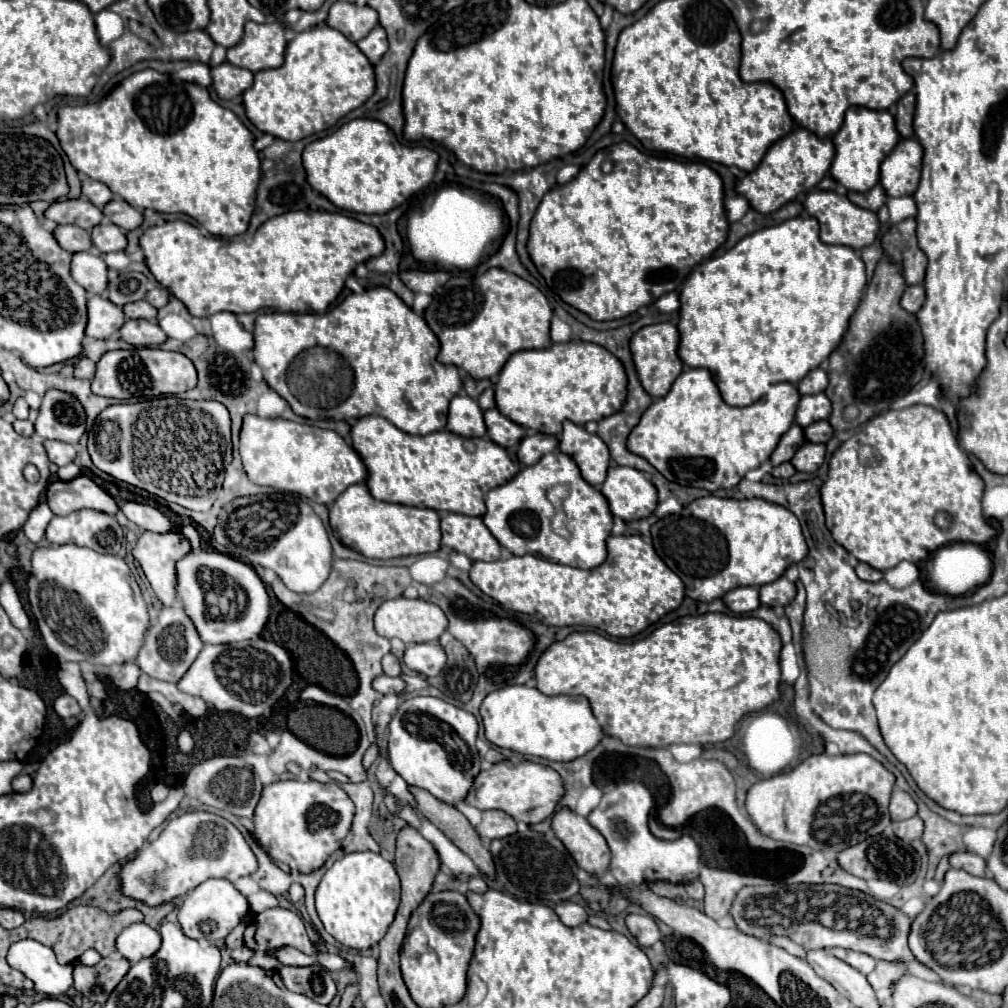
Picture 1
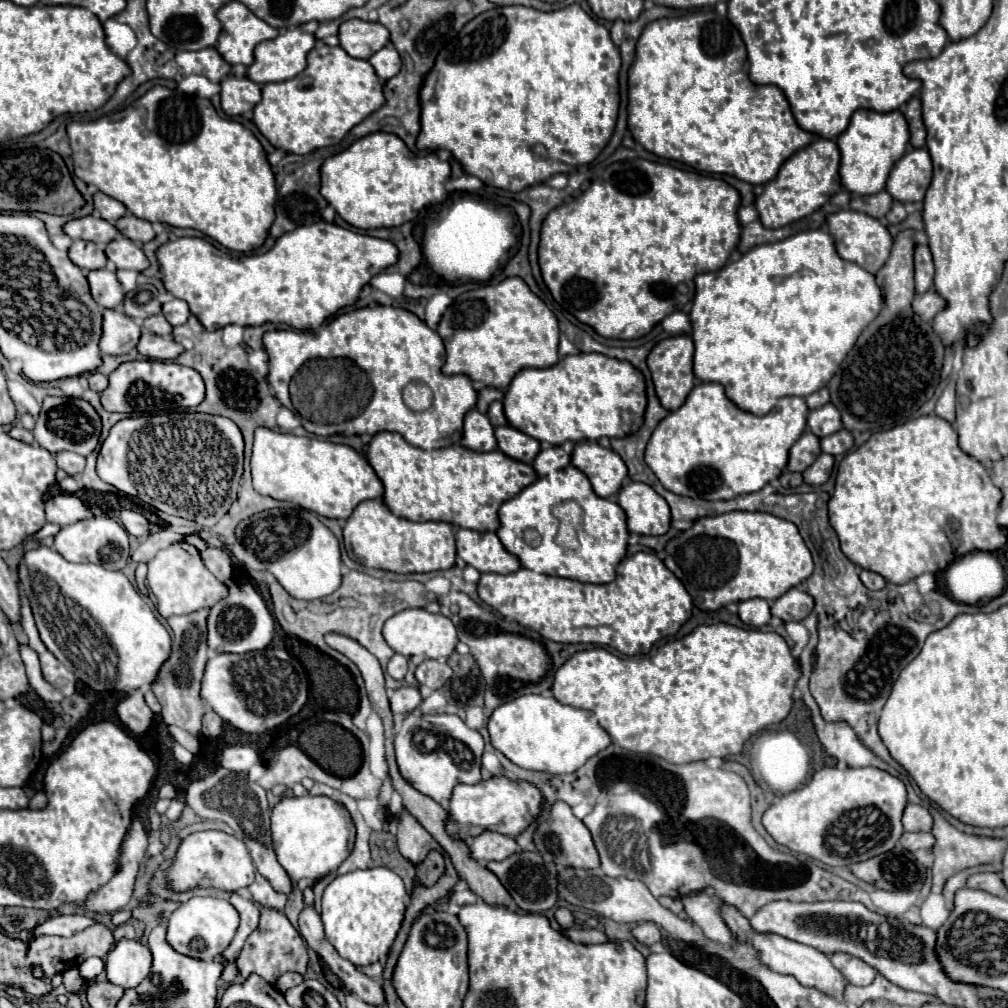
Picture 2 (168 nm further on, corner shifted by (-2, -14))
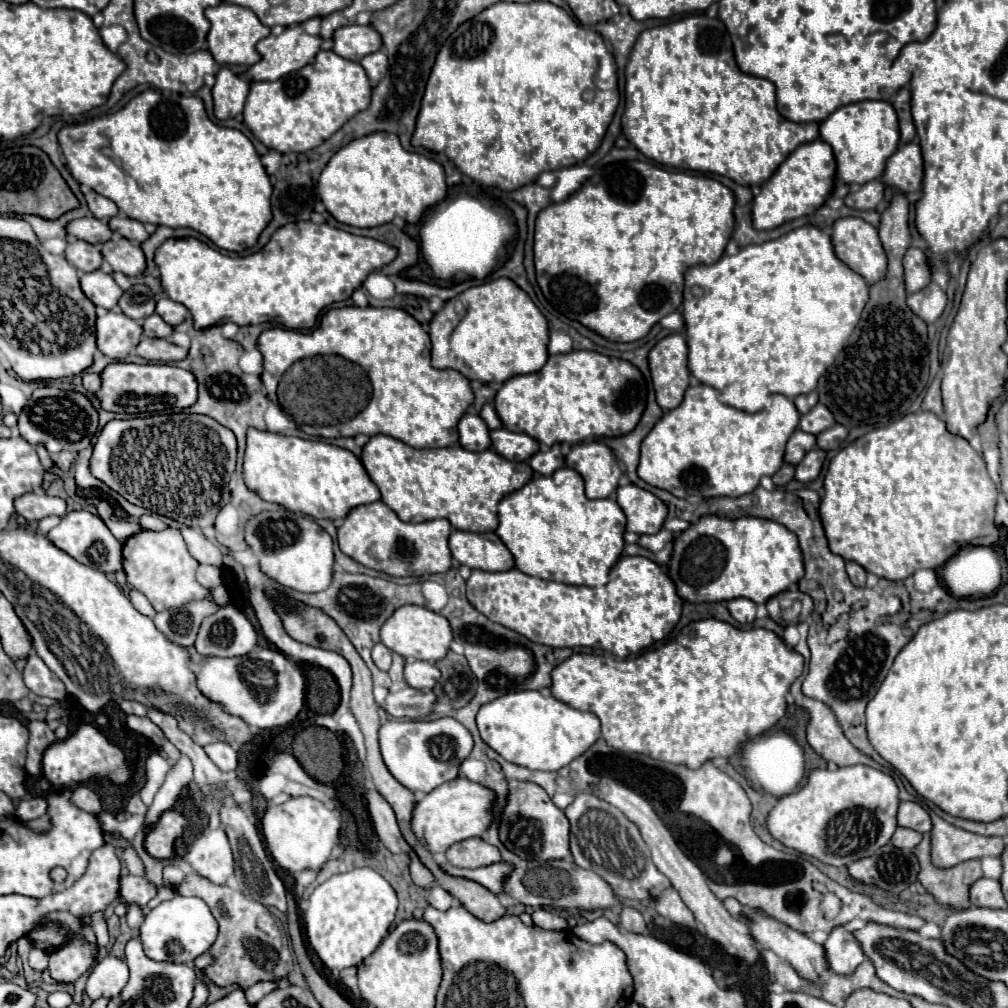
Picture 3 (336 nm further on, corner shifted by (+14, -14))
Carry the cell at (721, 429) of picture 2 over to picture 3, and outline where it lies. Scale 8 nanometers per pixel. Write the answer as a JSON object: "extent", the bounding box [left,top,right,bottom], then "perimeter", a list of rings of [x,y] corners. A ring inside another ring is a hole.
{"extent":[638,384,800,498],"perimeter":[[[706,384],[690,386],[684,394],[684,400],[678,408],[668,410],[648,432],[640,446],[640,462],[638,462],[638,476],[648,482],[650,486],[662,488],[678,498],[700,496],[742,496],[752,492],[762,476],[772,476],[784,464],[784,446],[792,432],[798,428],[800,414],[794,402],[782,394],[772,394],[772,404],[766,410],[756,414],[736,410],[724,404],[716,390]]]}

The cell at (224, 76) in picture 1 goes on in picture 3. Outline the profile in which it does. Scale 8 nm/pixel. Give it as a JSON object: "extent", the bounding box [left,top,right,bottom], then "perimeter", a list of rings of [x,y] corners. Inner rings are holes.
{"extent":[212,68,248,120],"perimeter":[[[222,68],[216,74],[216,84],[212,88],[214,98],[214,116],[218,120],[226,120],[242,112],[248,96],[248,82],[240,80],[232,70]]]}

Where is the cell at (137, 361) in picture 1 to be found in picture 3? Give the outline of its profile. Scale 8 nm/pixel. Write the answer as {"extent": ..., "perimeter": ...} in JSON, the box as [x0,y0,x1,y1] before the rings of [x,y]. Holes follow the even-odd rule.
{"extent":[96,362,196,414],"perimeter":[[[112,362],[100,374],[102,388],[96,398],[104,410],[126,414],[154,414],[166,410],[182,410],[196,402],[196,378],[192,372],[168,364],[128,364]]]}

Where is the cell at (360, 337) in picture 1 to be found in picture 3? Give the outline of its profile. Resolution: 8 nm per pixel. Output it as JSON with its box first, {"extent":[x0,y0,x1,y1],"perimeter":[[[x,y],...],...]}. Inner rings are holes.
{"extent":[258,308,474,448],"perimeter":[[[332,308],[320,326],[310,332],[268,328],[258,338],[264,356],[262,382],[268,398],[310,436],[340,438],[356,434],[386,434],[412,448],[444,448],[458,442],[456,424],[474,394],[470,382],[456,370],[434,370],[430,364],[430,336],[422,326],[400,308]]]}

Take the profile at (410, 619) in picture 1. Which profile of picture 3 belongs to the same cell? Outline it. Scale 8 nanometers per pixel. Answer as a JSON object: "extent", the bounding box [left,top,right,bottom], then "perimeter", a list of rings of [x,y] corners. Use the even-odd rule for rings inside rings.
{"extent":[380,606,452,662],"perimeter":[[[400,606],[380,628],[380,642],[390,648],[392,652],[404,656],[404,658],[416,658],[416,660],[428,660],[436,662],[442,660],[448,652],[448,646],[452,642],[452,628],[448,620],[432,610],[426,610],[424,606]]]}

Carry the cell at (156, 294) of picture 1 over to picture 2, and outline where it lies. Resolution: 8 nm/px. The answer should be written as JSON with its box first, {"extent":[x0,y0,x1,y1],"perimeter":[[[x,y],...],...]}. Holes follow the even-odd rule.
{"extent":[162,300,190,326],"perimeter":[[[170,300],[162,306],[162,314],[166,316],[166,320],[172,324],[172,326],[180,326],[180,324],[186,324],[186,320],[190,318],[190,308],[184,300]]]}

